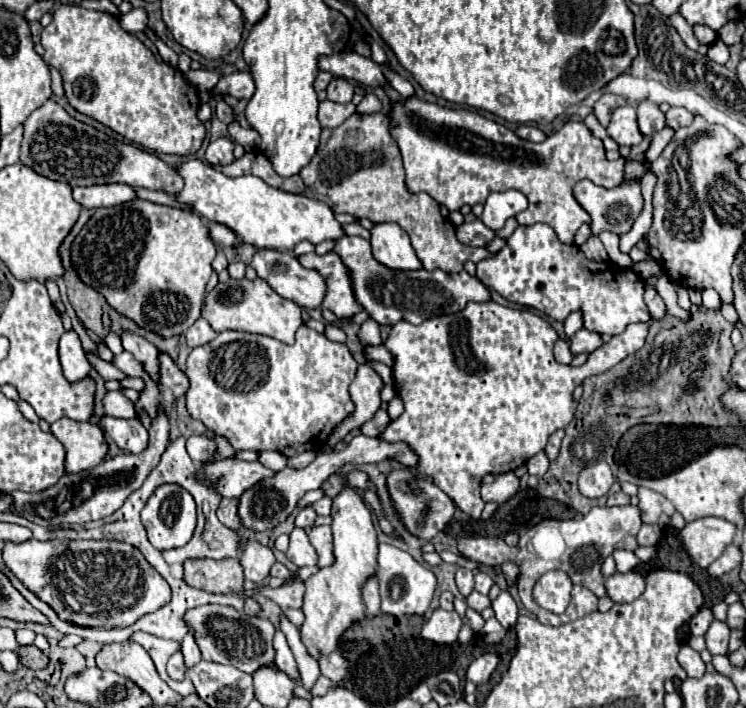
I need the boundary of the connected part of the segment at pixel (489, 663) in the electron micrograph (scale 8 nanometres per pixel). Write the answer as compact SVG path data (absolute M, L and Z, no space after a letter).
M482 654L478 656L470 666L468 666L468 672L466 672L466 678L472 680L476 686L478 684L486 684L490 674L494 672L498 664L498 656L496 654Z

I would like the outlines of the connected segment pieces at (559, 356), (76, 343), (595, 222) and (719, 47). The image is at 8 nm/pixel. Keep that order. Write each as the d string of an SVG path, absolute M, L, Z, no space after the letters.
M558 340L556 342L556 346L554 346L554 356L556 356L556 360L560 362L560 364L570 364L572 362L572 352L570 352L570 348L568 348L568 342L566 340Z
M66 330L60 336L58 354L60 354L60 364L62 364L62 370L64 370L64 376L70 382L76 382L76 380L82 380L84 376L88 376L90 362L86 358L82 344L80 344L80 338L74 330Z
M580 180L574 186L574 196L578 204L590 214L592 218L592 234L600 234L602 230L610 230L614 234L630 232L634 220L644 208L644 198L640 192L640 182L622 182L620 186L608 190L604 186L596 186L590 180Z
M716 40L710 48L708 48L708 58L718 62L718 64L726 64L728 62L728 46L722 40Z

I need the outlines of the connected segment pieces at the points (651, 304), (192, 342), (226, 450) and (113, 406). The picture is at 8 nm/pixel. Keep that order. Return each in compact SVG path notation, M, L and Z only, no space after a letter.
M652 286L646 288L646 294L644 294L644 300L646 300L646 306L652 314L654 320L662 320L666 316L666 306L662 302L662 298L656 294L656 290Z
M198 318L188 330L186 330L186 342L190 348L208 344L212 338L216 338L216 332L210 328L210 324L204 318Z
M222 436L216 438L216 446L218 446L218 452L210 458L210 460L222 460L222 458L232 458L234 456L234 448L230 446L230 442Z
M108 392L104 396L104 408L112 418L136 418L134 402L128 400L122 392Z

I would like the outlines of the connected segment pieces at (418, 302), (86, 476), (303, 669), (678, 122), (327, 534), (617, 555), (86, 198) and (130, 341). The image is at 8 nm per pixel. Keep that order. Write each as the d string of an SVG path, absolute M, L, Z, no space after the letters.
M342 236L334 252L342 258L344 266L348 266L348 276L352 278L352 292L356 302L382 326L394 326L400 320L420 324L428 318L436 318L442 314L452 314L462 310L468 302L488 302L490 288L484 286L476 276L468 272L446 274L442 270L390 270L384 264L376 264L372 256L372 246L368 240L360 236Z
M160 410L156 414L156 418L152 420L152 438L144 452L118 454L114 458L102 460L92 470L84 470L80 474L64 474L64 478L60 478L60 482L56 482L56 486L50 486L48 490L42 490L36 494L22 492L22 490L12 492L14 514L20 514L42 526L84 524L84 522L100 520L100 518L114 514L124 504L124 500L142 486L142 482L146 480L150 470L156 466L156 462L160 462L160 456L168 446L168 430L170 430L168 414L164 410Z
M286 616L280 618L280 630L286 634L288 646L290 646L292 654L294 654L294 658L296 658L296 662L298 662L298 670L300 670L300 676L302 676L302 684L304 684L306 690L310 690L310 688L314 686L316 678L320 676L318 660L308 654L306 646L304 646L302 640L300 640L300 632L296 630L296 626L294 626Z
M672 106L672 108L666 112L666 124L668 124L670 128L674 128L674 130L680 128L680 126L690 126L692 120L694 120L694 114L688 112L686 108L676 108L676 106Z
M314 526L314 528L310 528L308 538L310 538L310 544L316 548L316 552L320 556L318 558L318 566L320 568L332 566L334 554L332 554L332 532L330 532L330 526Z
M616 550L614 554L614 560L616 560L616 566L620 572L630 572L634 568L638 568L642 562L636 558L634 552L626 552L626 550Z
M102 184L88 188L74 188L74 200L84 208L102 208L102 206L118 206L130 200L136 200L136 192L132 186L124 184Z
M124 332L122 334L122 346L124 346L124 350L128 350L136 356L136 360L144 366L144 370L148 370L148 374L152 374L152 378L156 378L156 382L160 380L158 350L144 336Z

